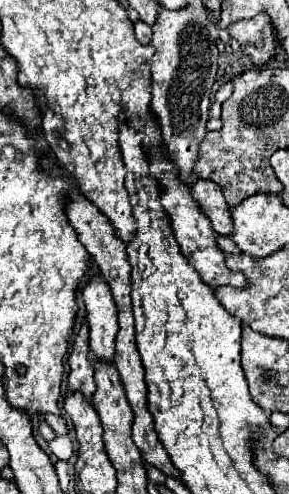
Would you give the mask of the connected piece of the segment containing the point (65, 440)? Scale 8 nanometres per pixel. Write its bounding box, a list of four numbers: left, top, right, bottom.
[49,435,73,459]

